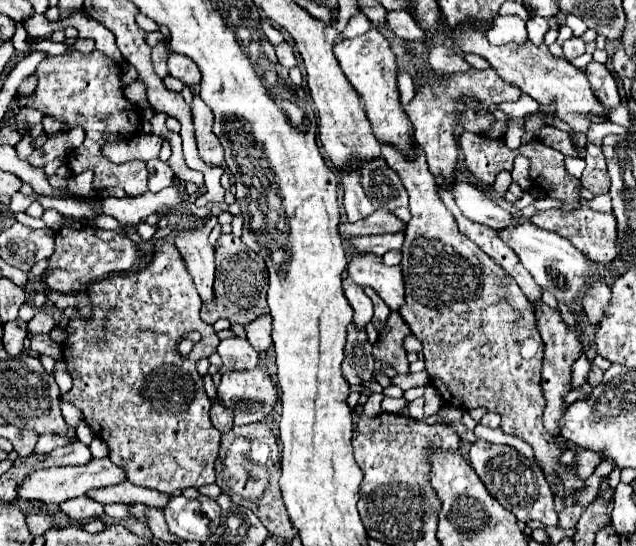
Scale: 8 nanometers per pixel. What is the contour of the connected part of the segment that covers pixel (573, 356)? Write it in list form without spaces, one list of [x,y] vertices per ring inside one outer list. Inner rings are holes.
[[[539,304],[535,308],[535,314],[537,314],[537,326],[539,326],[539,334],[545,342],[545,356],[543,356],[543,378],[541,378],[541,388],[543,388],[543,394],[545,394],[545,400],[547,400],[547,406],[545,406],[545,414],[543,414],[543,424],[547,428],[547,432],[551,432],[555,438],[559,438],[559,418],[561,414],[567,410],[567,404],[565,404],[565,394],[571,392],[573,384],[571,384],[571,364],[579,358],[581,350],[583,350],[583,344],[579,342],[577,334],[573,330],[569,330],[563,320],[561,320],[561,314],[551,310],[547,304]]]

